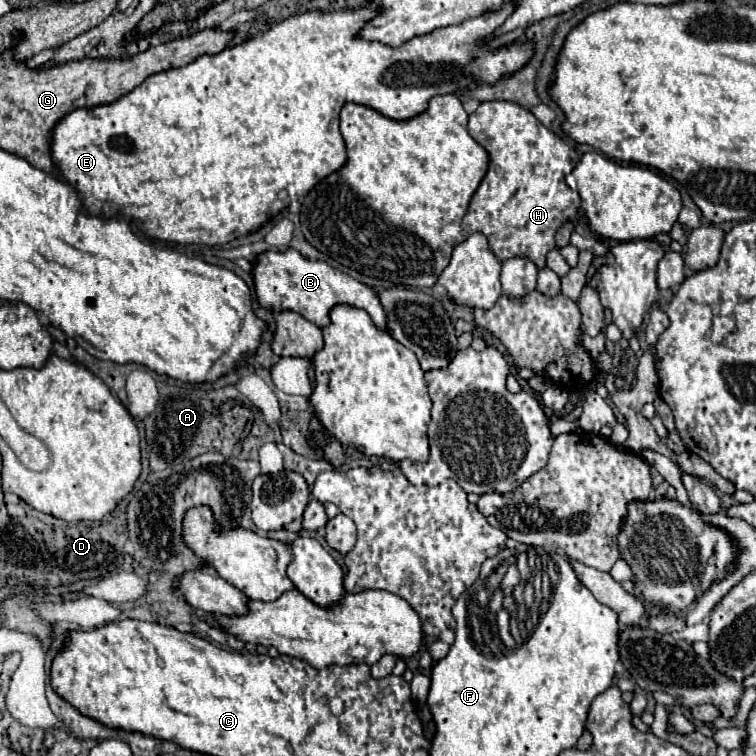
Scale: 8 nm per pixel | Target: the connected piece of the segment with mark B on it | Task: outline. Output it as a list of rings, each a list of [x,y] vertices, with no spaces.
[[[288,248],[286,252],[260,254],[254,266],[254,284],[256,284],[258,302],[262,306],[272,310],[294,310],[312,324],[316,324],[318,328],[328,326],[332,306],[348,304],[366,310],[374,326],[382,332],[388,332],[388,320],[386,320],[388,316],[384,314],[384,306],[380,306],[378,294],[370,286],[350,278],[340,270],[334,270],[322,260],[308,260],[294,248]]]

